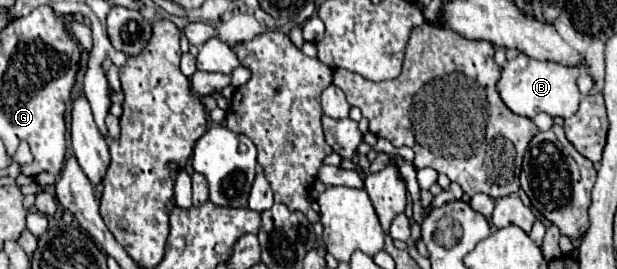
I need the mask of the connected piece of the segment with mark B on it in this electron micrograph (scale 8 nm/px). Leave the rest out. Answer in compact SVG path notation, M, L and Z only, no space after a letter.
M519 53L515 59L507 61L505 67L501 69L497 89L503 103L517 115L533 119L537 113L545 111L551 117L567 119L577 111L581 101L581 93L575 85L577 75L579 75L579 67L563 67L551 61L537 61Z

